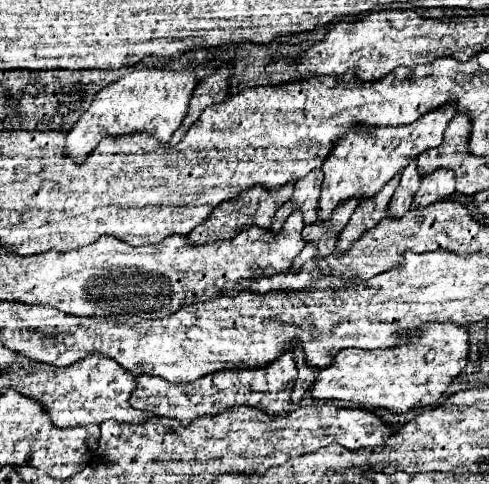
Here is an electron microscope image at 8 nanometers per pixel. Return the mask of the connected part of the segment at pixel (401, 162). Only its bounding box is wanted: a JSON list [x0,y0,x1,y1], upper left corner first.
[319,103,457,219]

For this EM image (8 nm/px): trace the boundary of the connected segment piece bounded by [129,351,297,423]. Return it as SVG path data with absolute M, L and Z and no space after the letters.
M283 351L273 363L265 365L265 367L245 367L245 369L223 369L223 371L215 371L209 375L199 377L193 383L169 383L161 377L149 377L149 375L139 375L137 377L137 389L133 391L133 399L129 403L133 403L135 409L143 409L143 411L151 411L155 415L161 417L175 417L181 419L181 423L191 423L195 417L199 415L215 415L221 413L229 407L235 405L251 405L251 407L259 407L263 411L269 411L271 415L283 415L291 411L291 389L295 385L297 379L297 365L295 365L295 355L293 351Z

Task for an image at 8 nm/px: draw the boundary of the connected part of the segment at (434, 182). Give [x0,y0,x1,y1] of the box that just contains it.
[413,169,455,207]

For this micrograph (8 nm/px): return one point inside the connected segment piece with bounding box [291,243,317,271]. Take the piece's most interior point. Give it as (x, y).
(310, 250)

